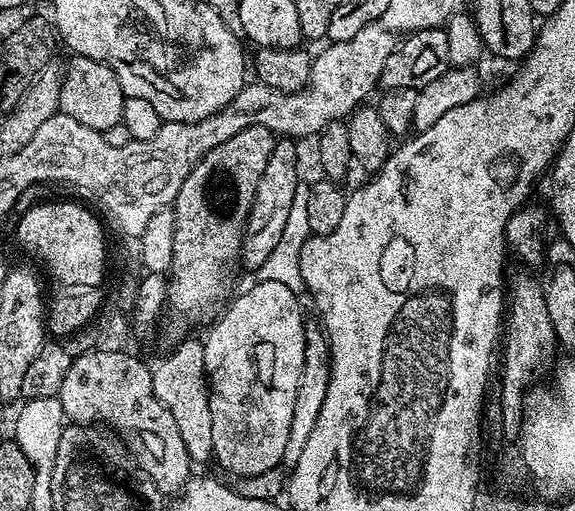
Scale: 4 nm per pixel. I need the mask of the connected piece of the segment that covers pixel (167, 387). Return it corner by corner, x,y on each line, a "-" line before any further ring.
185,336
181,343
162,360
158,366
152,367
155,396
175,416
175,424
183,436
183,444
187,444
190,463
210,461
213,458
211,444
211,404
209,403
209,383
205,376
205,343
200,337

